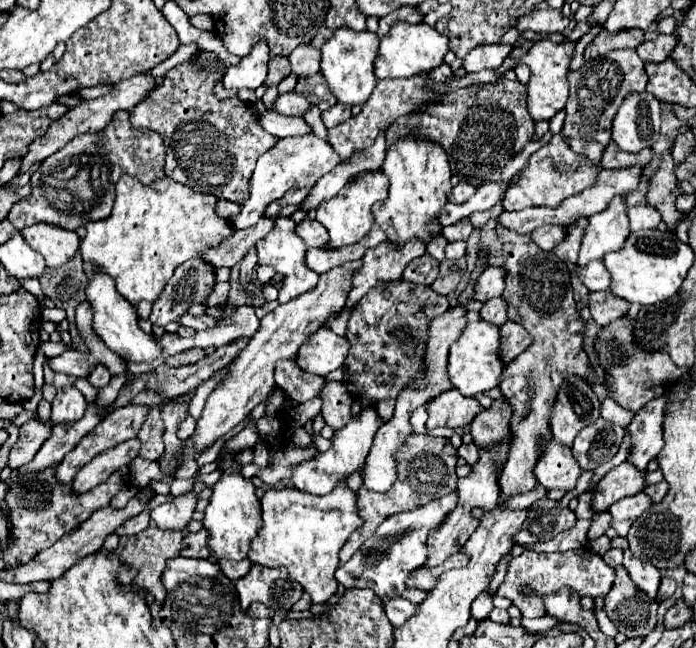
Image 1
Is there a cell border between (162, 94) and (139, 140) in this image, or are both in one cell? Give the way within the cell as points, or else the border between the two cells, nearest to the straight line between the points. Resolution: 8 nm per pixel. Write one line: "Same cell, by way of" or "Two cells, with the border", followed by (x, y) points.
Two cells, with the border (130, 112), (130, 122), (132, 123), (132, 126), (138, 127), (140, 130), (156, 131), (163, 138), (163, 143), (166, 151), (164, 166), (165, 176)

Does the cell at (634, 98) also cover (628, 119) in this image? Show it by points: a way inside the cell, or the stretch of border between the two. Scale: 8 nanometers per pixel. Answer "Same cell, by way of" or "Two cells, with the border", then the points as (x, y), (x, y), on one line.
Same cell, by way of (630, 109)

